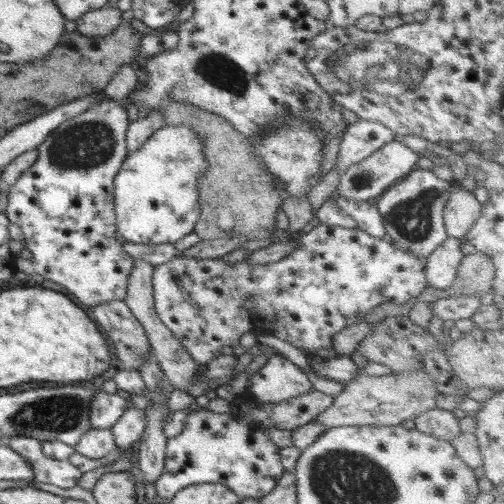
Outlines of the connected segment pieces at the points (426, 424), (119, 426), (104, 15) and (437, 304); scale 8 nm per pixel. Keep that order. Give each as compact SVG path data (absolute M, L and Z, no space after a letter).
M438 407L423 412L413 421L415 422L415 428L420 432L439 439L449 441L461 433L459 420L454 416L454 413Z
M128 407L111 428L115 443L119 448L129 448L137 443L146 430L145 409Z
M108 4L83 14L76 21L76 31L86 36L106 36L121 23L122 12Z
M466 293L462 295L452 295L434 301L431 311L440 320L462 320L469 319L478 308L480 308L480 296L477 294Z

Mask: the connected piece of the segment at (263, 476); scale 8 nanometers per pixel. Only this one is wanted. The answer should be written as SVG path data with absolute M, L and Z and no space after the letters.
M234 402L230 403L231 411L222 415L213 411L193 410L189 413L182 432L174 437L167 438L164 470L154 483L158 496L162 499L174 498L174 495L182 488L191 484L202 483L223 484L241 499L260 499L274 490L276 483L285 473L280 460L279 448L270 441L262 426L252 424L234 414L232 405L234 405Z

